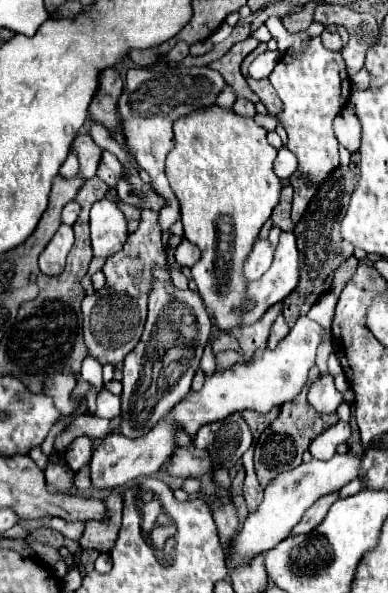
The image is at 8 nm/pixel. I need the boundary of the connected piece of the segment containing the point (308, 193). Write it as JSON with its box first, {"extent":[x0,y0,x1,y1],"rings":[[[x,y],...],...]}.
{"extent":[270,37,352,223],"rings":[[[320,37],[310,41],[310,47],[304,55],[284,55],[270,73],[270,83],[282,99],[282,111],[276,115],[276,119],[288,133],[286,147],[298,157],[298,169],[290,177],[294,187],[292,221],[298,223],[306,205],[316,193],[316,187],[320,187],[328,173],[340,165],[338,141],[334,137],[332,121],[348,103],[352,87],[342,55],[324,49]]]}

